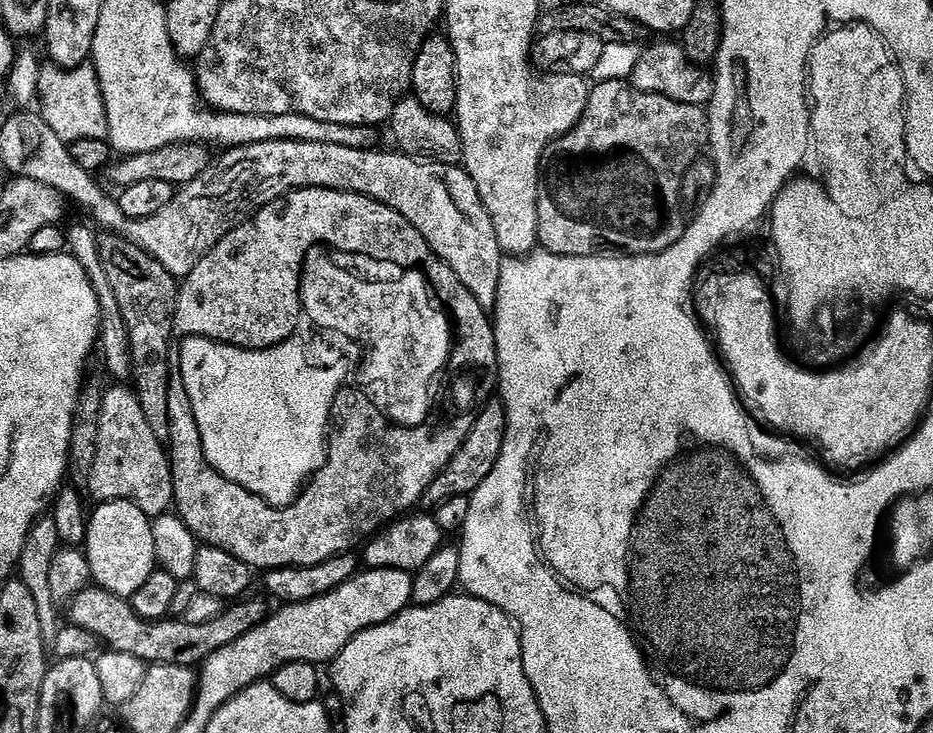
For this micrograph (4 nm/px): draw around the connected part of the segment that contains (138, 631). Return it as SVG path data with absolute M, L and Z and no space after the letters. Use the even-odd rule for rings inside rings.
M89 586L83 588L76 597L71 600L70 607L67 609L68 620L74 627L80 627L94 636L105 649L121 652L122 654L134 654L134 658L144 661L145 665L178 665L183 668L197 667L207 660L210 654L217 652L218 649L234 643L238 638L252 632L263 620L267 619L270 608L262 600L248 600L235 603L227 607L221 615L212 621L202 623L201 625L192 625L180 618L165 618L163 620L146 620L138 618L134 614L131 603L125 597L115 596L113 592L108 592L105 588L99 586Z

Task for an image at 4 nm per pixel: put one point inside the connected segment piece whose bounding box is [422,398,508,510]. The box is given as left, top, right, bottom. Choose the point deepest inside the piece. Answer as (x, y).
(471, 465)

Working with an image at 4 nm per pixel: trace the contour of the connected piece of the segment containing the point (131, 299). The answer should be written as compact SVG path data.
M101 235L99 246L102 264L129 331L131 379L136 380L134 391L141 398L153 396L158 402L163 401L170 390L170 348L174 343L172 320L176 316L177 277L171 276L151 254L123 236Z

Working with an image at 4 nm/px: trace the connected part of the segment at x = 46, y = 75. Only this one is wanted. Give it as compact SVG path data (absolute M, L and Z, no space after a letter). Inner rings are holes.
M53 64L43 67L40 72L37 97L38 104L42 106L40 112L42 119L65 143L80 141L82 138L108 139L109 122L104 95L101 93L93 65L80 65L74 69L63 69Z

